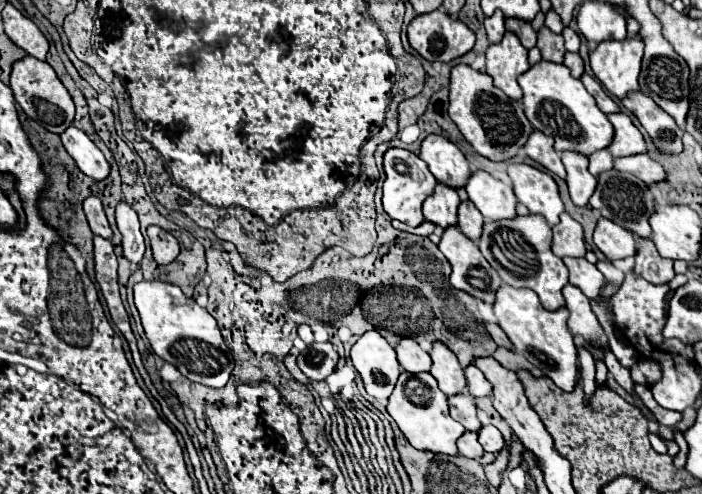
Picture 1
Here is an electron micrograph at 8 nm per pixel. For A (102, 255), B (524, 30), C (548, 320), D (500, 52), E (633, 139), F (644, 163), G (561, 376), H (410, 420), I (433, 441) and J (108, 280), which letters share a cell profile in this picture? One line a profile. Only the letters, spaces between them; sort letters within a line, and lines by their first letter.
A J
B
C G
D
E
F
H I

